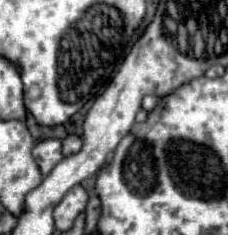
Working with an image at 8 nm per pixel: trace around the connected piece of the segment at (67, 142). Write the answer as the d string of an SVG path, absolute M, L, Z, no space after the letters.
M70 134L70 136L66 136L66 138L62 140L62 154L64 154L64 156L70 156L70 154L78 152L80 148L82 148L82 138L76 136L76 134Z

